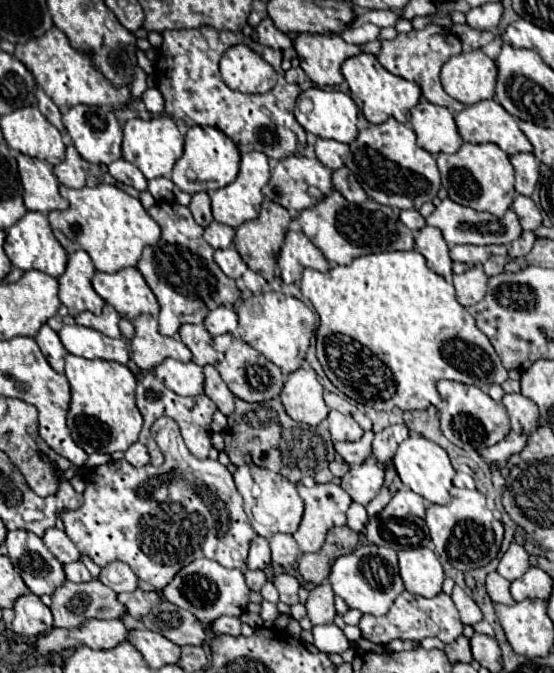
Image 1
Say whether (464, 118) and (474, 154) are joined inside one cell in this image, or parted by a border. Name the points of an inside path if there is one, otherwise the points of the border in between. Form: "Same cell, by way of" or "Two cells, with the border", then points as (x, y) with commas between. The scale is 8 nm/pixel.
Two cells, with the border (465, 142), (475, 144), (495, 143), (504, 153), (510, 156)

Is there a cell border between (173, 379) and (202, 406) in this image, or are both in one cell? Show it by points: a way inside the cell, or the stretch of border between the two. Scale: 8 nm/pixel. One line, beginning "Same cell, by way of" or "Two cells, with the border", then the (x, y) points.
Two cells, with the border (153, 371), (155, 373), (155, 376), (166, 386), (166, 389), (174, 391), (176, 395), (194, 396), (203, 394)

